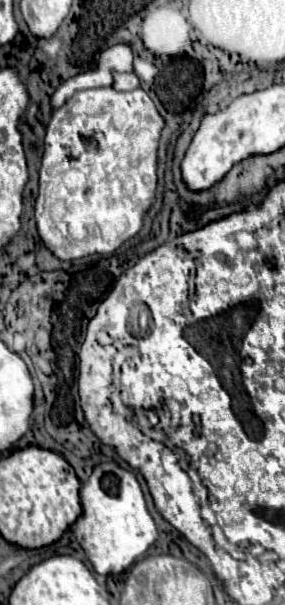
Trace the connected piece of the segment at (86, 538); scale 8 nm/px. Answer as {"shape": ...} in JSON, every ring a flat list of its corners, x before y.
{"shape":[[102,463,94,467,90,479,80,489,80,501,84,513,72,525,72,533,94,571,100,575,122,573,158,539,158,531,146,509,138,479,132,471,126,471,116,463]]}

